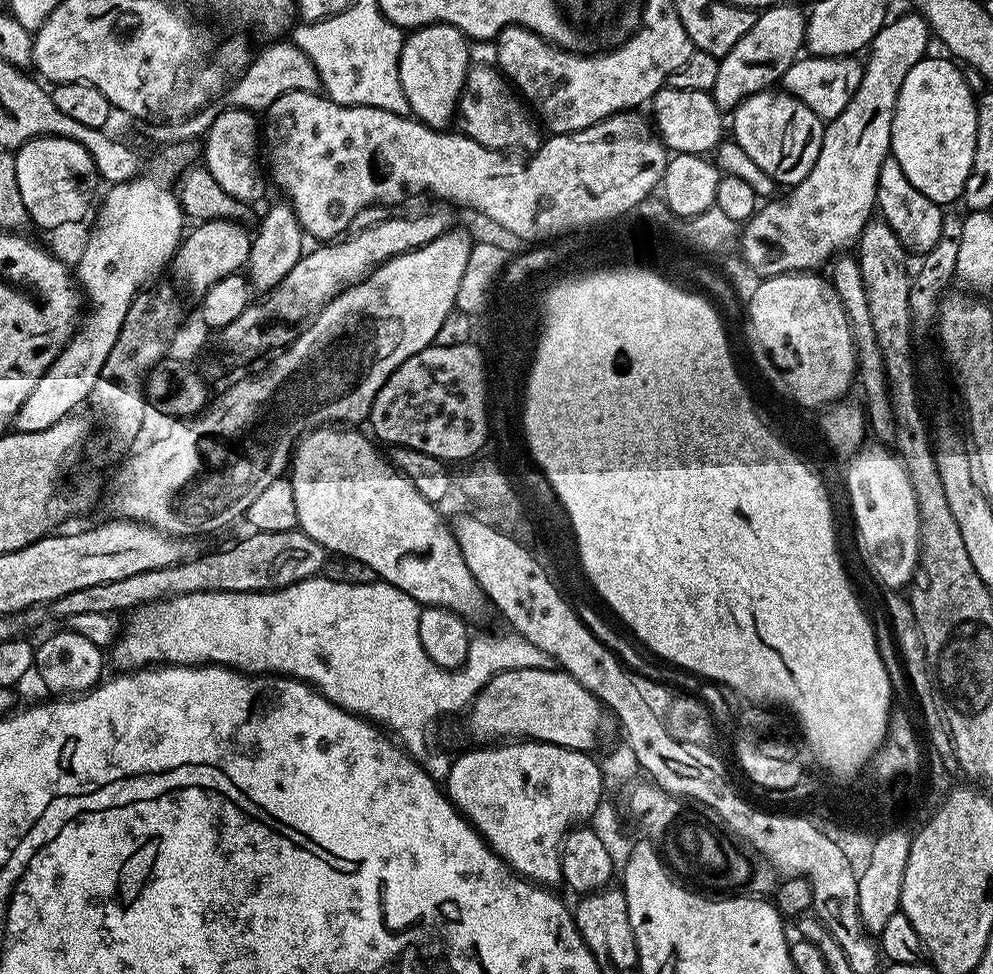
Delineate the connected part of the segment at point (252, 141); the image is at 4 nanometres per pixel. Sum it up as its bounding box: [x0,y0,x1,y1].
[202,107,267,204]

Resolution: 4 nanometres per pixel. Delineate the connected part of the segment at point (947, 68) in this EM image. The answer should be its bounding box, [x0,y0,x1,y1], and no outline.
[890,59,977,206]

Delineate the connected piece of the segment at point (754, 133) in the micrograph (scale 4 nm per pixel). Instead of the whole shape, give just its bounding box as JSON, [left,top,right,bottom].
[731,90,826,186]

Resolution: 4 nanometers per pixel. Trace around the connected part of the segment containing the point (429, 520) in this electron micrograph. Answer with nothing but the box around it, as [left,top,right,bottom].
[290,426,494,622]

